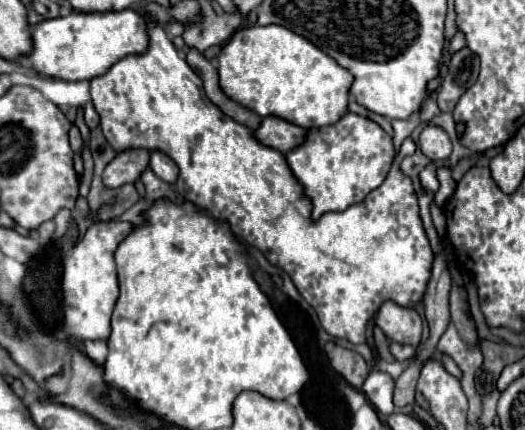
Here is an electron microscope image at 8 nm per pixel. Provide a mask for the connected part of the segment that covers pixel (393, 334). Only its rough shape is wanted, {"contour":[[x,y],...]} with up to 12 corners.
{"contour":[[387,301],[375,323],[389,341],[419,345],[421,317]]}

